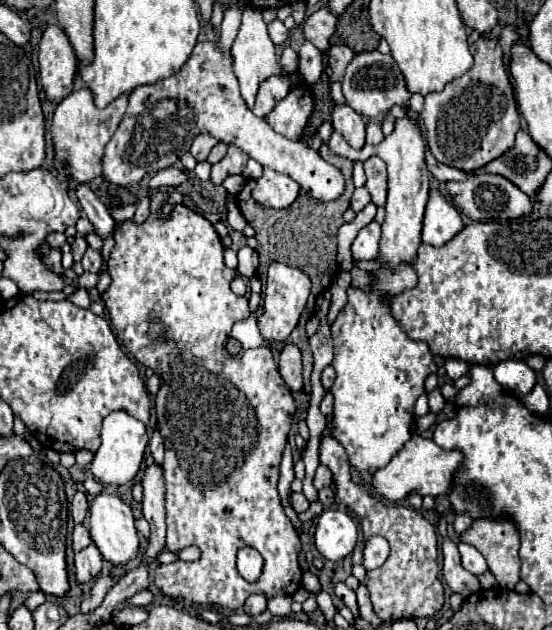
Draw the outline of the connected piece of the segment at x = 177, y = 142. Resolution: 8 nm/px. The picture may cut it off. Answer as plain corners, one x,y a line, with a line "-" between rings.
221,40
197,42
179,72
165,80
143,84
131,92
127,112
105,148
103,180
127,188
129,184
143,180
147,174
169,168
189,152
193,138
203,132
241,148
261,166
291,176
303,192
321,202
339,198
345,188
341,172
325,162
319,152
303,146
299,140
287,140
283,134
277,134
263,118
247,108
233,74
231,48
227,50

